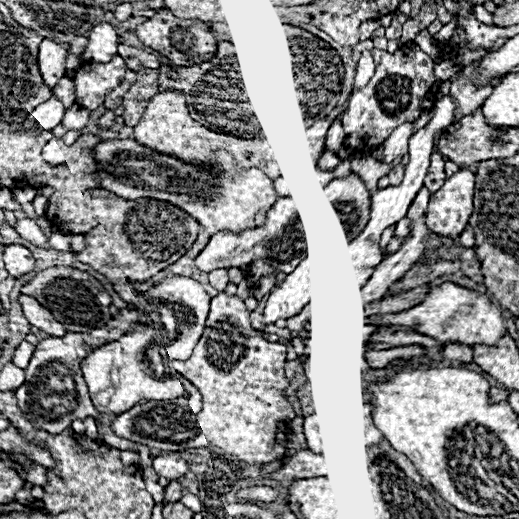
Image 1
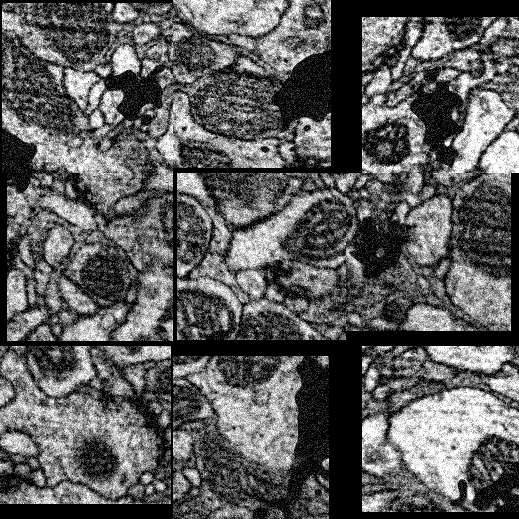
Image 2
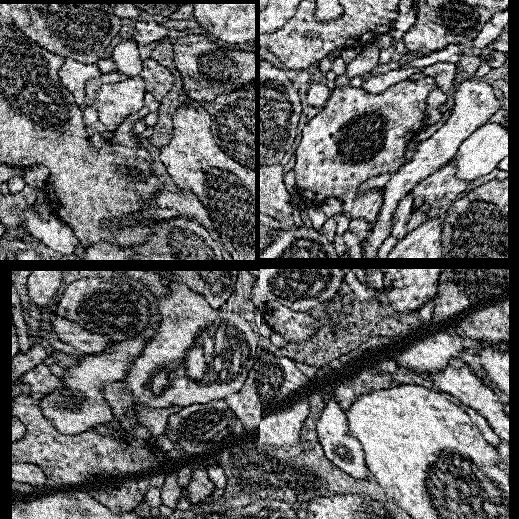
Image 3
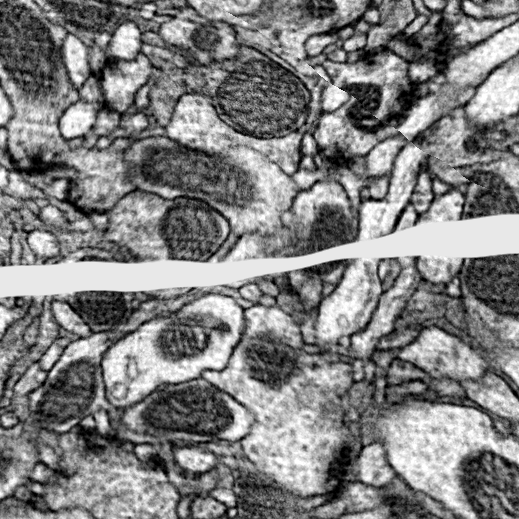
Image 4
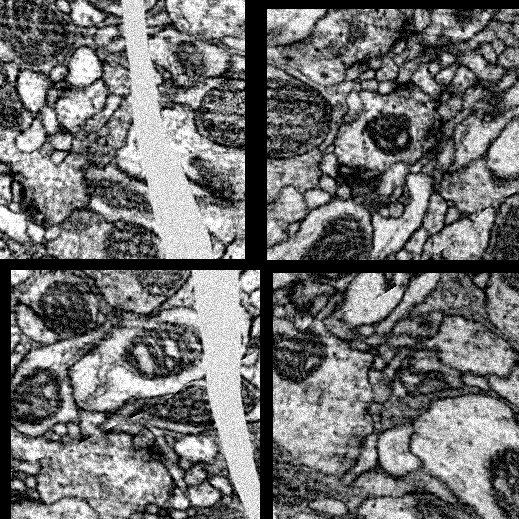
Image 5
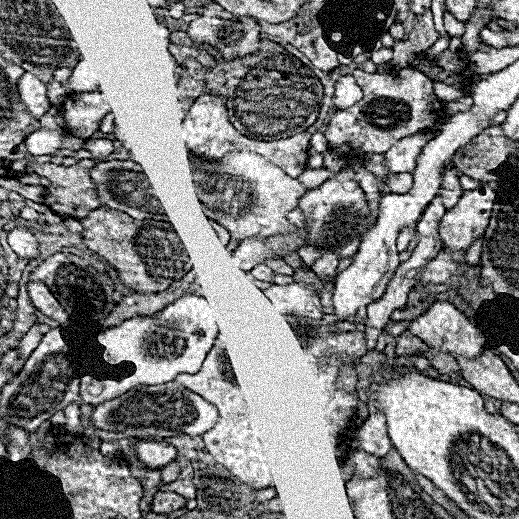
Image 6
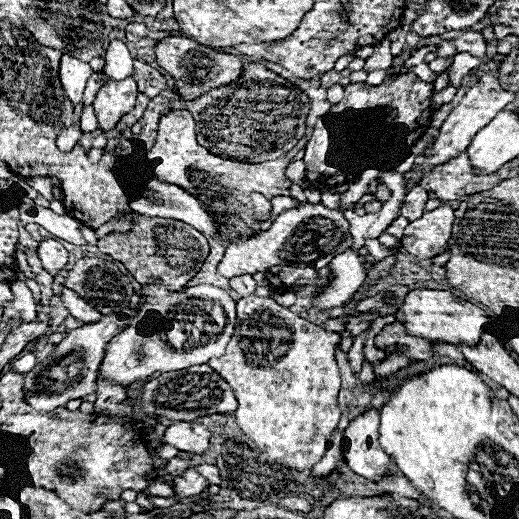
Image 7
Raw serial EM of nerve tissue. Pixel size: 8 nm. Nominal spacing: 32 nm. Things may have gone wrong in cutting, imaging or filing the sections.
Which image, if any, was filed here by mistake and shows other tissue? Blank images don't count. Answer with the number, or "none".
none

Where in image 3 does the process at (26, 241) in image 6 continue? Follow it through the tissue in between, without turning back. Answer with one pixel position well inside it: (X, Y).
(44, 280)

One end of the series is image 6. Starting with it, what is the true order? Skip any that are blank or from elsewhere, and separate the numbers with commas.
6, 4, 1, 5, 7, 2, 3

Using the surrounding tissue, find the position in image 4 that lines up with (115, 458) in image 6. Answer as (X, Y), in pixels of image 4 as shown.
(150, 462)

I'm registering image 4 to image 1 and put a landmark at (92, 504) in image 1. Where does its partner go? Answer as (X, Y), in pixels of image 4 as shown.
(99, 499)

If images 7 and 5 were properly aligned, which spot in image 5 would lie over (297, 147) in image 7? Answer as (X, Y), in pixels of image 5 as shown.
(327, 143)

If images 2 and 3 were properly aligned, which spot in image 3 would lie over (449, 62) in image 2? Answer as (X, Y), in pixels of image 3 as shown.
(444, 55)

